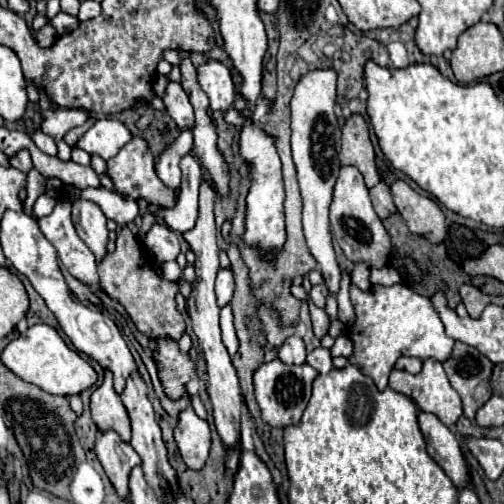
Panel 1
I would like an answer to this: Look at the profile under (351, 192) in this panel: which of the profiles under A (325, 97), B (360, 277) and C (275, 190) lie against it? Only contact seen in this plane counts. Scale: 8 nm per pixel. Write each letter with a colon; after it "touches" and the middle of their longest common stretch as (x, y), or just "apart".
A: touches (331, 203)
B: touches (363, 262)
C: apart

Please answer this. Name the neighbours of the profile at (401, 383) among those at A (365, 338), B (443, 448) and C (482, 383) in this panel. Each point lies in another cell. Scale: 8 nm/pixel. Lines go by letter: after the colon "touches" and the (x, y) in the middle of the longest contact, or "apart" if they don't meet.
A: touches (433, 358)
B: touches (437, 417)
C: touches (453, 388)

